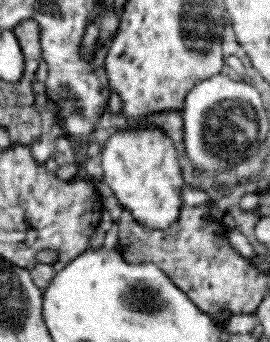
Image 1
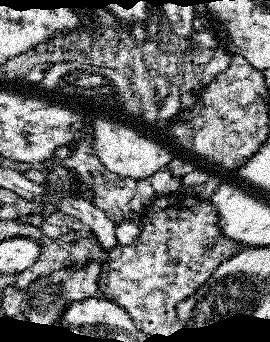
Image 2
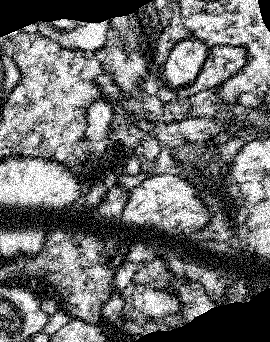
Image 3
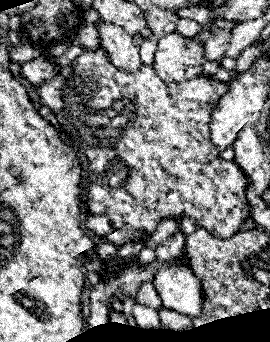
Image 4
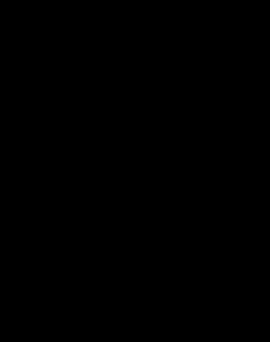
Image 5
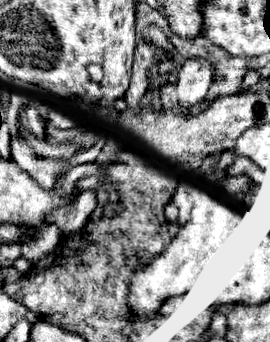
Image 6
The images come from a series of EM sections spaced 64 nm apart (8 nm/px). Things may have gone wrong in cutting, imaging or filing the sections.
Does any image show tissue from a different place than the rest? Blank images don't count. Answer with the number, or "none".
4

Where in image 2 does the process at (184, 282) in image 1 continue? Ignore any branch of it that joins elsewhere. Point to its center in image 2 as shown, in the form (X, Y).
(236, 112)

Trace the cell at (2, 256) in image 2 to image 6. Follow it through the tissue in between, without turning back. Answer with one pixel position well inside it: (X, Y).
(191, 86)

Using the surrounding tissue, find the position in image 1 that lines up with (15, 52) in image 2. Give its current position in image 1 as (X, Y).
(257, 56)

